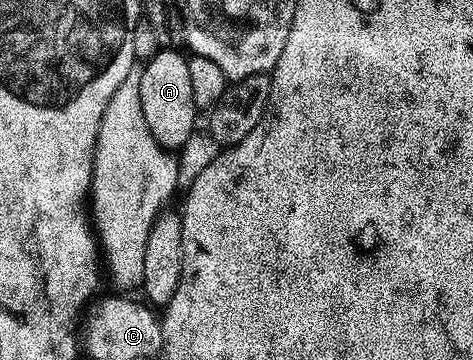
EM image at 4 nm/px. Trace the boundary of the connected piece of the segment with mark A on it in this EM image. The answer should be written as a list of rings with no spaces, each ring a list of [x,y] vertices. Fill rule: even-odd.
[[[160,50],[152,59],[141,65],[140,71],[140,110],[144,110],[144,122],[148,122],[148,130],[152,130],[152,138],[162,148],[179,150],[190,140],[194,132],[194,123],[200,116],[200,109],[192,102],[192,81],[188,75],[188,59],[178,50]]]

